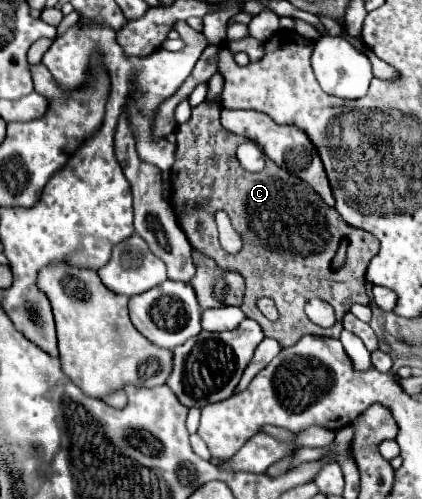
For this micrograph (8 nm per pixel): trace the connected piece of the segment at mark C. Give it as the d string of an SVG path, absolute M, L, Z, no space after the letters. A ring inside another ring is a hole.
M200 103L198 107L192 109L192 117L184 123L178 125L176 129L176 163L170 169L170 181L172 181L172 207L174 207L174 215L176 221L180 225L180 229L184 231L186 239L190 241L194 251L200 251L202 255L218 261L218 265L226 271L236 271L244 277L246 281L246 295L244 295L244 305L242 311L246 313L248 319L258 321L258 325L262 327L266 337L272 337L280 343L280 347L290 347L294 345L302 335L320 335L320 337L340 337L342 331L342 317L350 311L350 307L354 303L362 303L368 305L368 293L366 293L366 283L364 283L364 273L366 273L366 265L370 263L370 259L378 253L380 245L378 239L362 229L354 229L350 225L346 225L346 221L342 221L342 217L338 217L338 213L328 207L322 205L322 199L298 177L294 177L288 171L282 171L278 165L274 165L274 161L266 159L266 167L260 173L250 173L244 171L238 161L236 161L236 147L240 143L244 143L244 137L236 137L230 131L222 129L218 117L220 117L220 103ZM222 209L228 213L230 221L234 223L236 233L242 237L242 249L238 253L226 253L218 241L218 229L214 223L214 213ZM342 239L348 239L348 251L346 251L346 261L342 267L332 267L332 259L336 255L336 249L340 245ZM260 297L270 297L274 299L280 319L276 323L270 323L256 307L256 301ZM312 297L320 297L324 301L328 301L334 311L336 311L336 323L330 329L322 329L318 325L314 325L306 313L304 313L304 305L312 299Z

